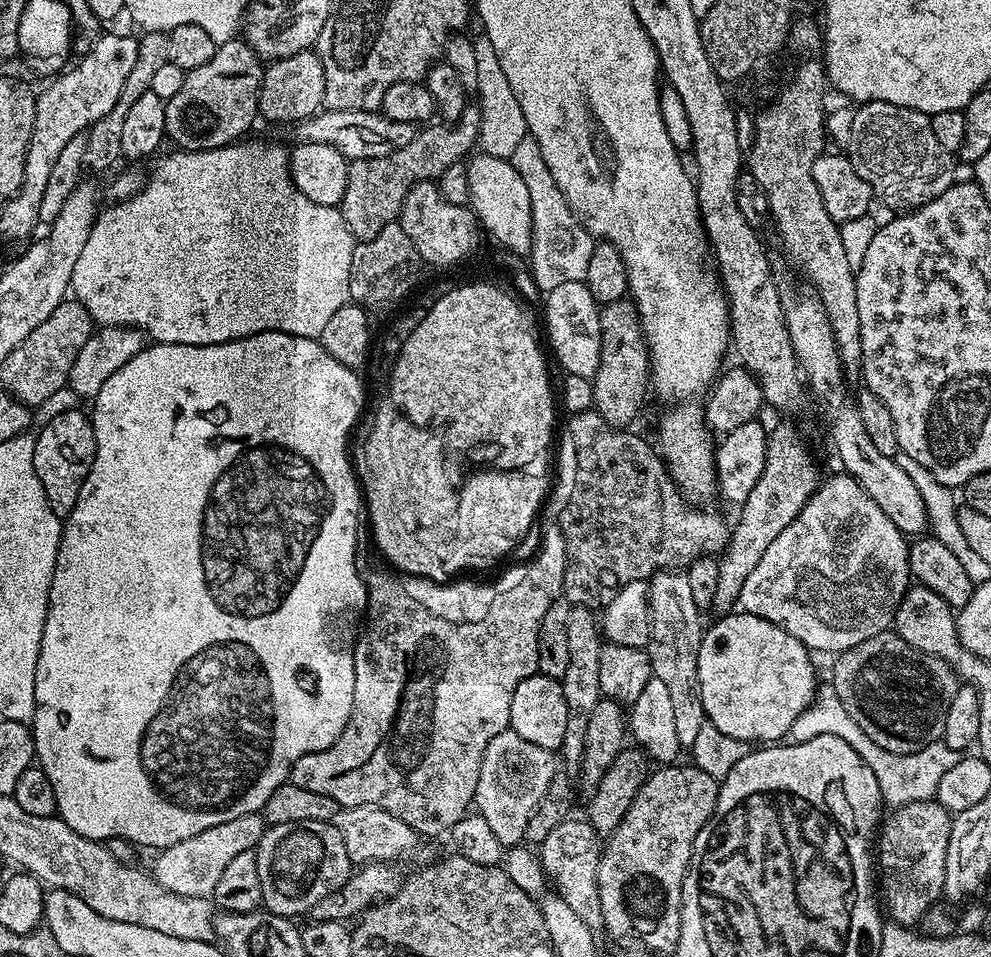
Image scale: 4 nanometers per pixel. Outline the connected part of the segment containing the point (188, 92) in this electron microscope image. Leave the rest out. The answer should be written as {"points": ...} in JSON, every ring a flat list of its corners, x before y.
{"points":[[243,39,219,45,210,62,185,71,178,94,165,103,167,139,185,152,205,152,237,143,245,135,243,132,258,120,256,103,264,69,261,57]]}

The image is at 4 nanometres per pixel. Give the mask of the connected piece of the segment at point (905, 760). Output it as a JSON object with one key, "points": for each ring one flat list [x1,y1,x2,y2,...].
{"points":[[839,706,807,708,790,726,786,740,789,744,798,744,802,740,819,736,842,738,842,742,846,742,846,746,850,746,850,750,854,750,854,754,858,754,862,758,862,762,866,762,866,766,870,766,880,787,881,801,889,809,900,808,910,802,933,799,939,790,942,776,954,766,958,759,957,749,951,748,949,744,943,742,931,744,910,754,894,754,890,750,878,746,878,742,874,742,874,738,870,738,870,734,866,734,866,730,862,730,862,726,858,726,854,722,854,718,850,718,850,714,846,714,846,710]]}

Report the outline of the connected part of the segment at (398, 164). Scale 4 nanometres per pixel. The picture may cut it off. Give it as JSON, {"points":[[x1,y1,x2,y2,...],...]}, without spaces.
{"points":[[468,106,458,120,421,127,412,142,393,147,382,158,351,161,346,194,338,207,353,241,372,240,391,220,393,223,400,215,406,194,419,180,435,181,446,166,461,163,477,147,477,119,477,109]]}

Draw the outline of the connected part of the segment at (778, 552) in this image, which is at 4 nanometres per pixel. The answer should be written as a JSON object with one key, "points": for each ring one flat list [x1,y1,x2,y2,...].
{"points":[[847,474,839,475,830,477,825,484,823,481,812,493,812,497,806,502,806,506,802,506,798,518,794,518,794,522,790,522,790,526,786,526,786,530,782,530,782,534,778,534,778,538,774,538,774,542,770,542,770,546,766,546,766,554,762,554,758,566,754,566,754,570,750,570,746,582,742,582,738,601,739,607,743,611,766,618,780,628,785,628,791,636,802,641,805,648,809,650,817,648,820,652,832,652,831,654,842,653,847,648,858,646,858,642,866,642,866,638,874,638,874,634,885,631,884,616,891,617,895,613,896,607,902,602,902,598,908,593,910,587,909,541,904,533,898,530,898,526,894,526,894,522,890,522,890,518,886,518,886,514,882,514,878,502,874,502,874,498,870,498,870,494,866,494,866,490,862,490,862,486,854,477]]}

